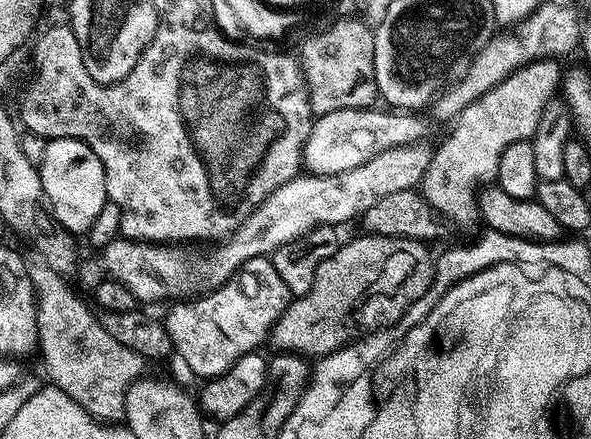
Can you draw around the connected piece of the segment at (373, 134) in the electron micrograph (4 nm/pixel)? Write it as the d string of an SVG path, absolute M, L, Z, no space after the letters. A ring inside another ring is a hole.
M338 109L338 113L326 113L313 122L312 132L304 146L303 166L313 175L337 175L346 169L358 169L370 160L396 147L411 147L428 135L428 123L416 113L405 113L399 109Z

